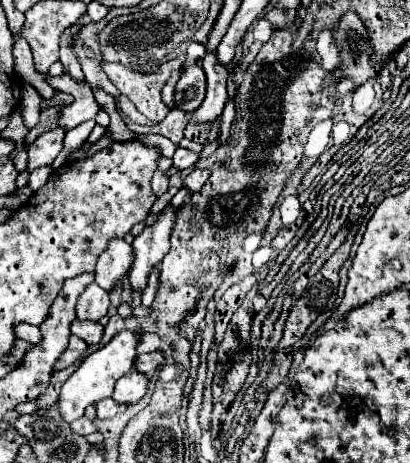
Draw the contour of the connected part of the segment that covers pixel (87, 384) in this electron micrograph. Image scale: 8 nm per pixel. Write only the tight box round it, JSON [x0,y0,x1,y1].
[57,331,139,423]

